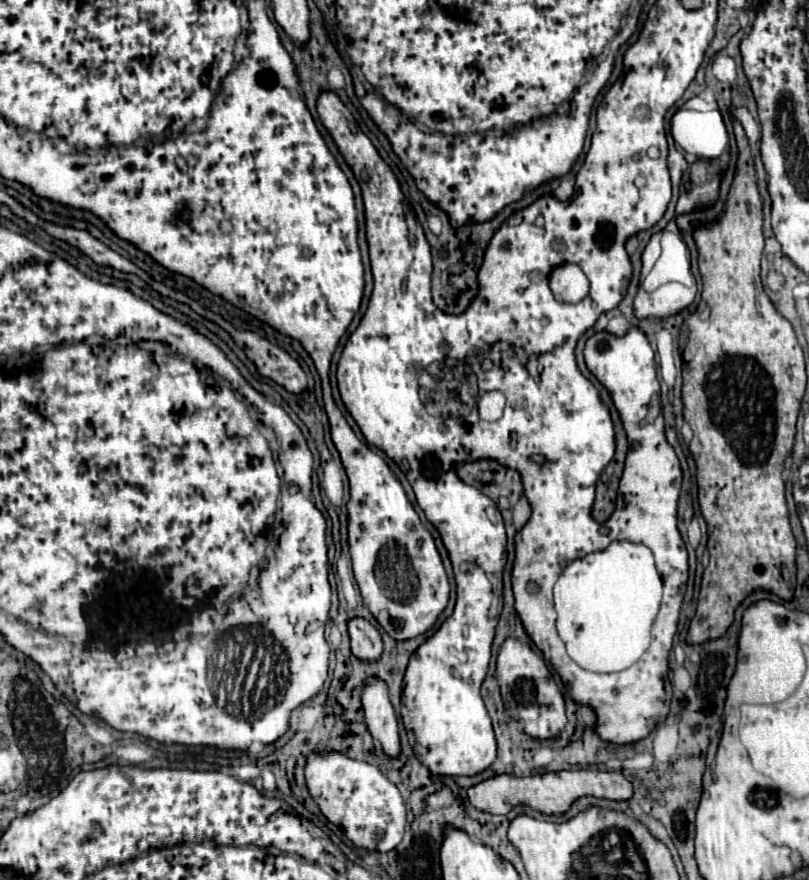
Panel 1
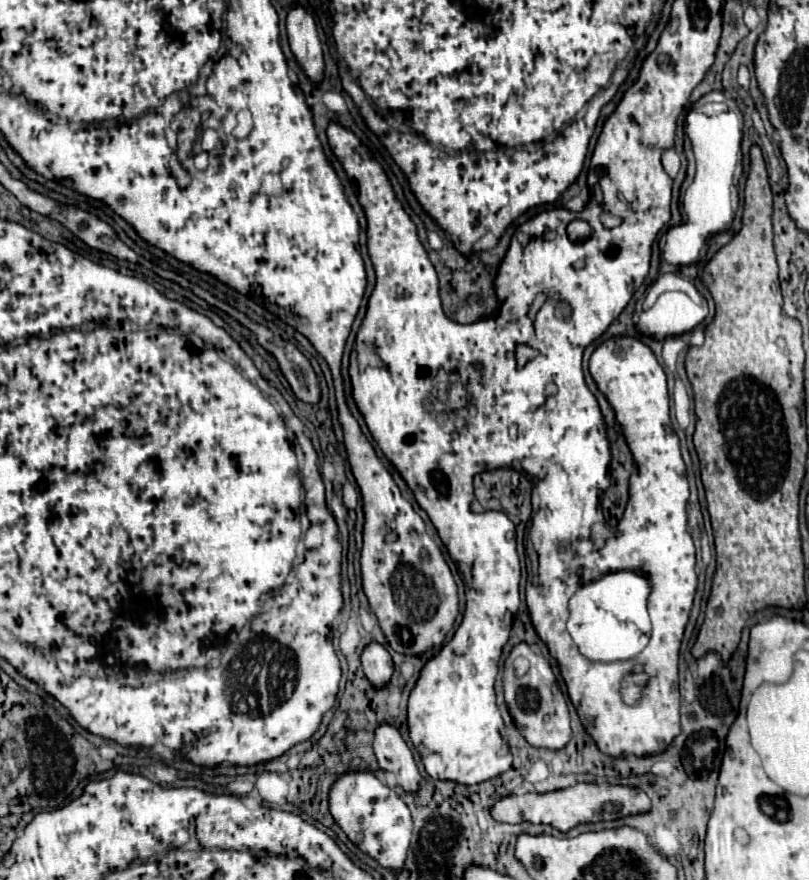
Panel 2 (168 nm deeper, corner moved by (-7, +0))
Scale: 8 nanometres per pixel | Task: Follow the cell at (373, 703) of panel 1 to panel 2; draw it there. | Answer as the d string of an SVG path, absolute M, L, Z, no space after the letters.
M383 722L375 730L375 740L373 740L373 750L379 762L379 768L385 772L393 772L397 776L397 784L403 790L417 790L419 788L419 770L415 766L413 754L409 746L405 744L401 732L389 724Z

